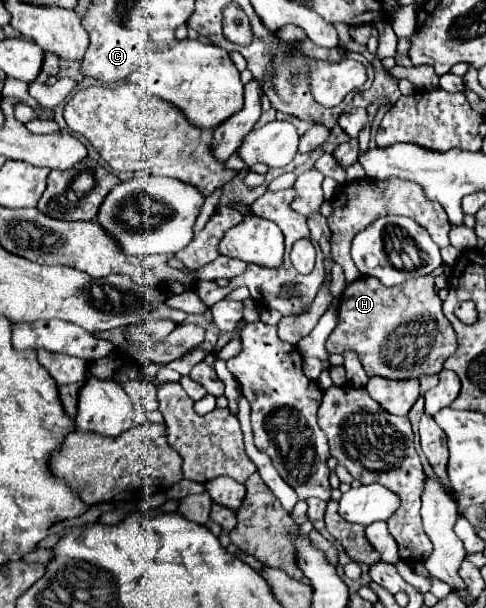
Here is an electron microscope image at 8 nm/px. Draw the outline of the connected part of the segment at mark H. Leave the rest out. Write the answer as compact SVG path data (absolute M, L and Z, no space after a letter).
M433 275L411 277L409 281L385 287L375 277L359 277L355 283L347 285L341 295L339 305L339 323L327 339L329 353L343 353L345 349L353 349L367 375L383 375L387 379L411 379L421 377L425 373L439 373L443 369L445 359L457 349L457 335L441 311L441 299L435 293Z

